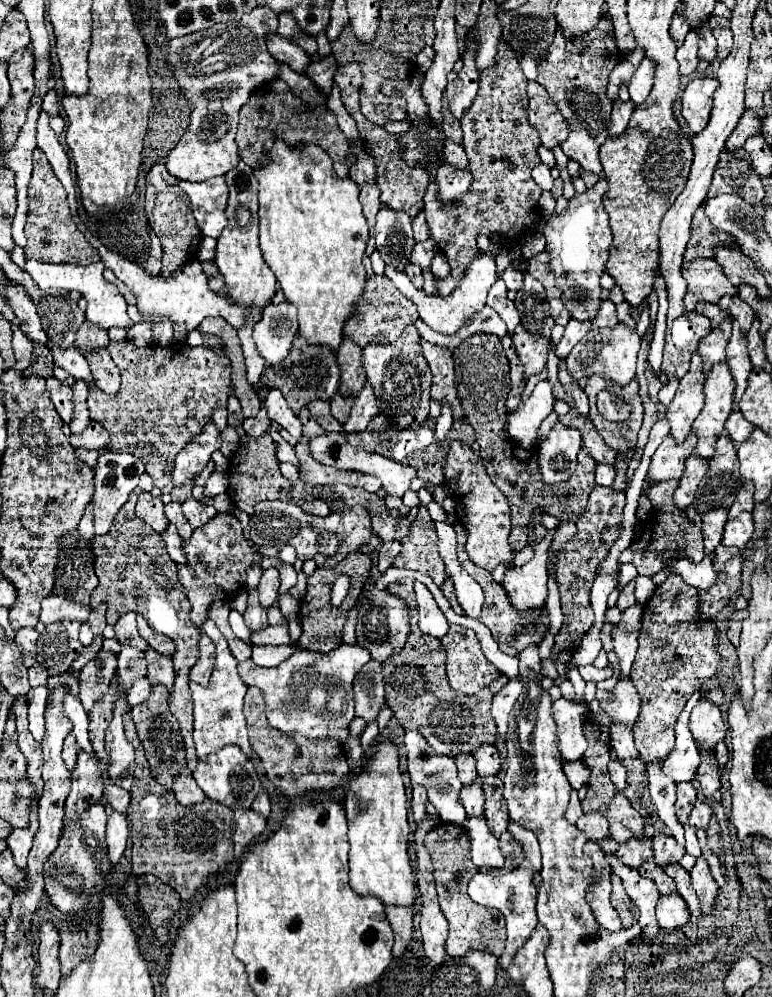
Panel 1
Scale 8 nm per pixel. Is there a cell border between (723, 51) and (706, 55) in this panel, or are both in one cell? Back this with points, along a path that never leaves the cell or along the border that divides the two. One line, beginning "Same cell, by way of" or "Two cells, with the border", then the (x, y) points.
Two cells, with the border (707, 21), (716, 39), (716, 57)

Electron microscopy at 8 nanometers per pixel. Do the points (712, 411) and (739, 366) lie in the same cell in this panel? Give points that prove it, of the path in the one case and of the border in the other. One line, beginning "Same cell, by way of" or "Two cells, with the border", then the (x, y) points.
Two cells, with the border (726, 362), (729, 366), (729, 371), (733, 376), (733, 381), (735, 382), (735, 390), (733, 393), (733, 407), (735, 409)

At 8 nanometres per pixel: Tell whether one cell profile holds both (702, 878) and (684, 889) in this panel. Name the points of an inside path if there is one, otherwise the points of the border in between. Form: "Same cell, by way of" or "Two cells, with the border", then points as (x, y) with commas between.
Two cells, with the border (690, 872), (692, 886), (693, 889), (696, 891), (697, 897), (699, 898), (702, 914)

